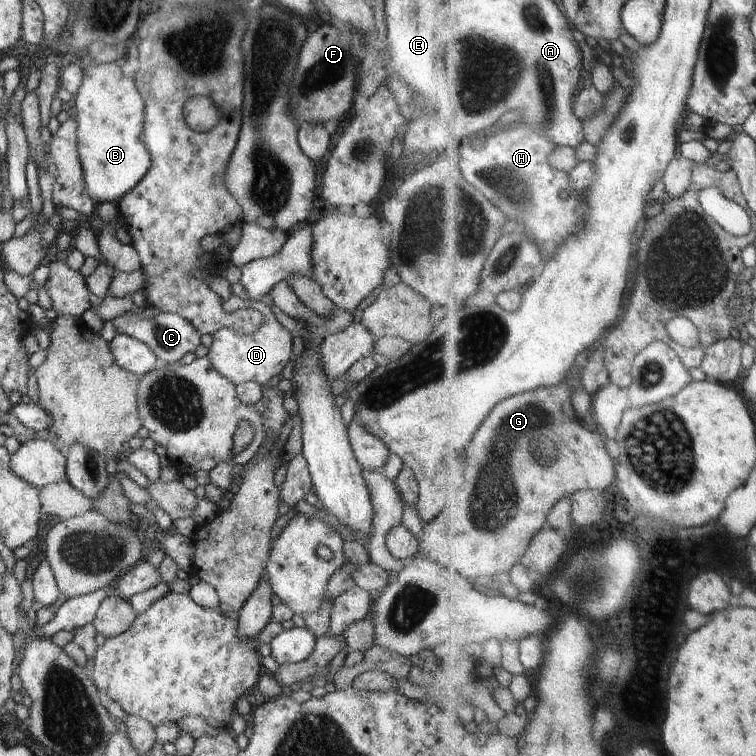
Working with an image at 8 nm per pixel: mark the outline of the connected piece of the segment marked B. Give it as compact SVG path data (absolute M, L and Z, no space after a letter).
M82 59L84 66L83 79L75 94L74 106L77 122L77 147L82 170L84 171L85 189L91 196L94 204L116 203L130 189L133 189L150 170L152 161L150 151L144 144L143 126L145 124L145 104L141 94L134 85L132 77L126 77L122 73L121 66L115 62L97 63L88 59Z

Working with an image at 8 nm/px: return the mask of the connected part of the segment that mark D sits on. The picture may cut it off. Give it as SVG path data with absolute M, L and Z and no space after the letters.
M232 296L228 300L223 301L223 309L226 312L232 310L240 310L240 308L254 308L264 315L264 323L260 329L255 333L241 333L234 332L233 329L222 327L217 330L213 336L213 342L209 349L207 357L212 361L212 364L218 369L224 378L227 378L232 384L236 386L243 382L257 382L264 387L274 377L281 377L283 372L287 372L289 360L295 357L298 348L298 342L295 340L286 326L283 326L276 315L272 313L269 301L253 301L248 299L244 302L236 296Z

